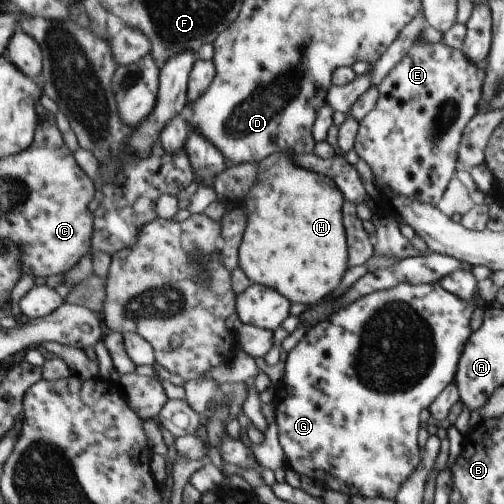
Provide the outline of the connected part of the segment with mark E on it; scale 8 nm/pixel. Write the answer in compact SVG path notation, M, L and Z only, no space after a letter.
M417 38L406 50L405 56L395 66L391 67L391 70L385 75L385 78L376 86L378 88L378 99L375 101L374 107L358 122L358 131L356 132L352 149L358 158L361 158L369 166L375 184L379 188L383 186L385 192L411 197L422 203L432 204L435 207L437 202L441 200L442 192L445 192L447 182L449 182L449 178L453 174L455 150L458 149L457 144L460 144L459 136L461 136L461 130L464 130L463 126L467 126L468 122L474 117L473 114L477 112L475 106L477 106L477 100L480 100L482 96L482 85L484 82L484 70L469 64L461 50L450 49L440 42L433 44L421 43L420 39Z

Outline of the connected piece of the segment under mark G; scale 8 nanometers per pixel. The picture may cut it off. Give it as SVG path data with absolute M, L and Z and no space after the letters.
M438 282L412 284L399 283L390 289L373 291L371 294L358 298L347 306L330 314L325 320L319 321L304 332L303 337L295 344L284 361L283 378L277 387L274 405L274 421L277 425L278 443L282 447L290 468L305 474L313 480L323 484L325 490L331 489L342 492L348 497L359 495L368 499L384 498L394 500L397 492L403 486L422 460L417 448L417 428L419 428L419 412L431 404L443 390L455 380L460 357L463 356L465 342L471 336L469 318L473 309L480 305L477 298L462 301L457 295L446 291Z

